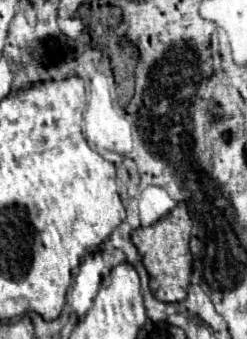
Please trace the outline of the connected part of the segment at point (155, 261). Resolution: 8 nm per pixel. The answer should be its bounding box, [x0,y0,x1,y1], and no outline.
[132,203,192,301]

